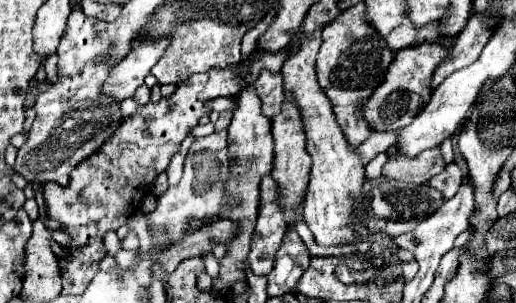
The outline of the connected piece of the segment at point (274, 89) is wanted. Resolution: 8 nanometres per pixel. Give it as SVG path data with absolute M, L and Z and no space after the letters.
M263 69L259 73L259 77L255 79L253 87L263 103L263 115L269 119L279 115L283 109L283 97L285 97L281 73L271 73L271 71Z

